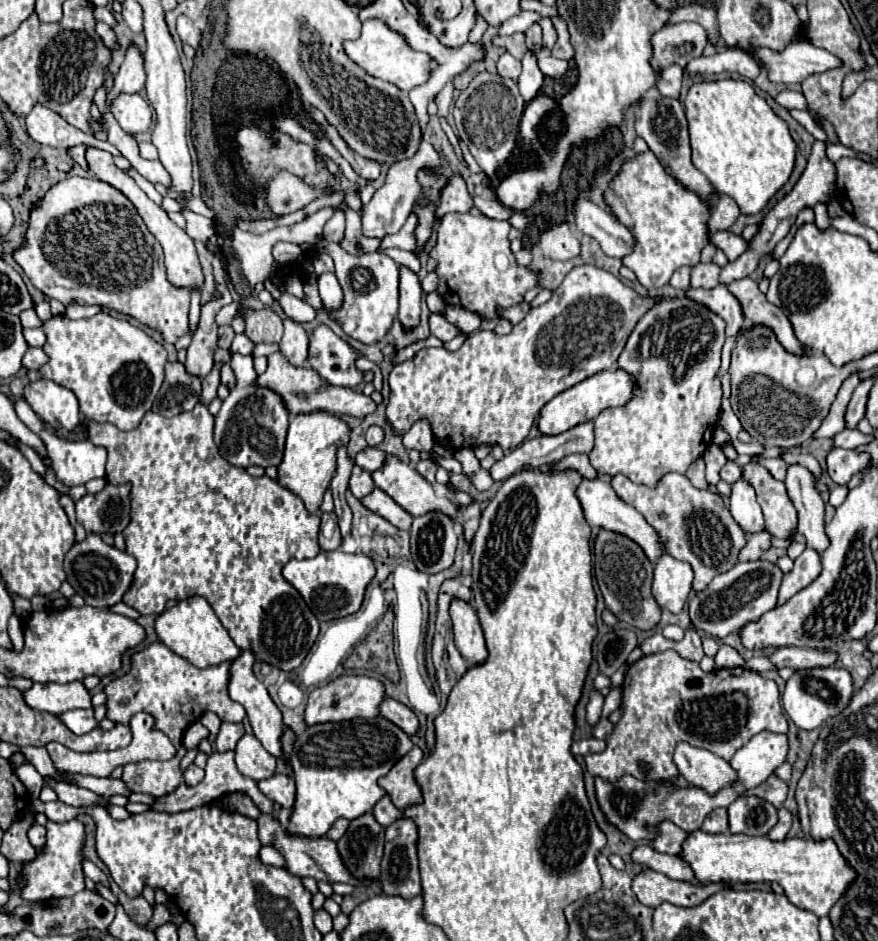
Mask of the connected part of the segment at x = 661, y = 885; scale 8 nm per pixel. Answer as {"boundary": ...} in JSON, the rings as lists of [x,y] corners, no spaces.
{"boundary":[[[651,869],[641,871],[633,879],[633,893],[637,901],[649,907],[657,907],[665,901],[679,907],[695,907],[695,905],[701,905],[707,897],[711,897],[711,893],[717,893],[719,889],[727,889],[727,887],[729,885],[725,881],[707,883],[707,885],[675,881]]]}

